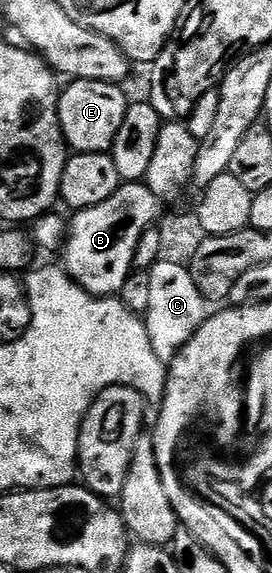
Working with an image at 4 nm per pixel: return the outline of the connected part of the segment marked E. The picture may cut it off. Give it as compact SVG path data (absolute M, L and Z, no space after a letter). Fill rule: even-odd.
M72 80L59 95L59 126L75 153L106 153L125 119L129 98L110 81Z

